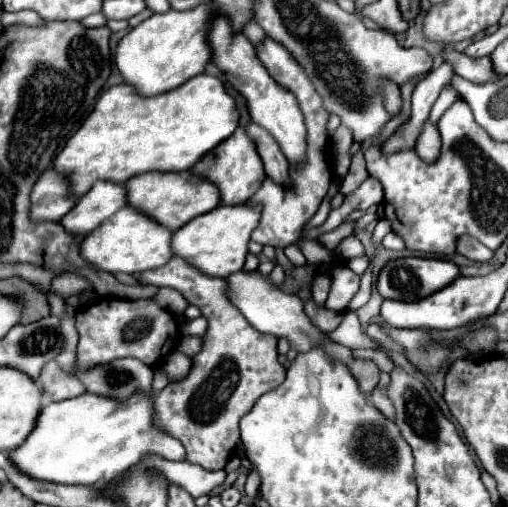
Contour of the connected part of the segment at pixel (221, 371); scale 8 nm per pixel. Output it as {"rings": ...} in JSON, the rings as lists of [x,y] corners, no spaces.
{"rings":[[[173,257],[163,267],[145,271],[139,281],[177,289],[189,305],[201,309],[201,315],[209,323],[207,333],[203,335],[203,347],[193,357],[189,375],[183,381],[169,383],[153,397],[153,425],[171,437],[181,439],[189,463],[201,465],[207,471],[223,469],[239,441],[239,419],[253,409],[263,393],[275,389],[285,379],[285,367],[277,361],[277,337],[255,335],[255,329],[231,303],[227,281],[203,275],[183,259]]]}

